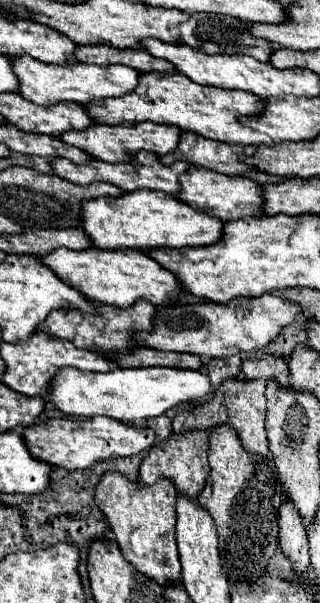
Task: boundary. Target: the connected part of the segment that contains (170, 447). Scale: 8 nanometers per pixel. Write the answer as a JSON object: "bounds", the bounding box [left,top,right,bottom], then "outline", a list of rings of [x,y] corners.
{"bounds":[140,430,210,500],"outline":[[[196,430],[190,434],[182,434],[182,436],[172,434],[166,442],[154,444],[150,454],[140,464],[142,484],[152,486],[154,482],[168,478],[176,486],[178,494],[186,496],[188,500],[196,500],[200,496],[208,480],[208,474],[210,474],[210,468],[208,468],[208,432],[206,430]]]}

